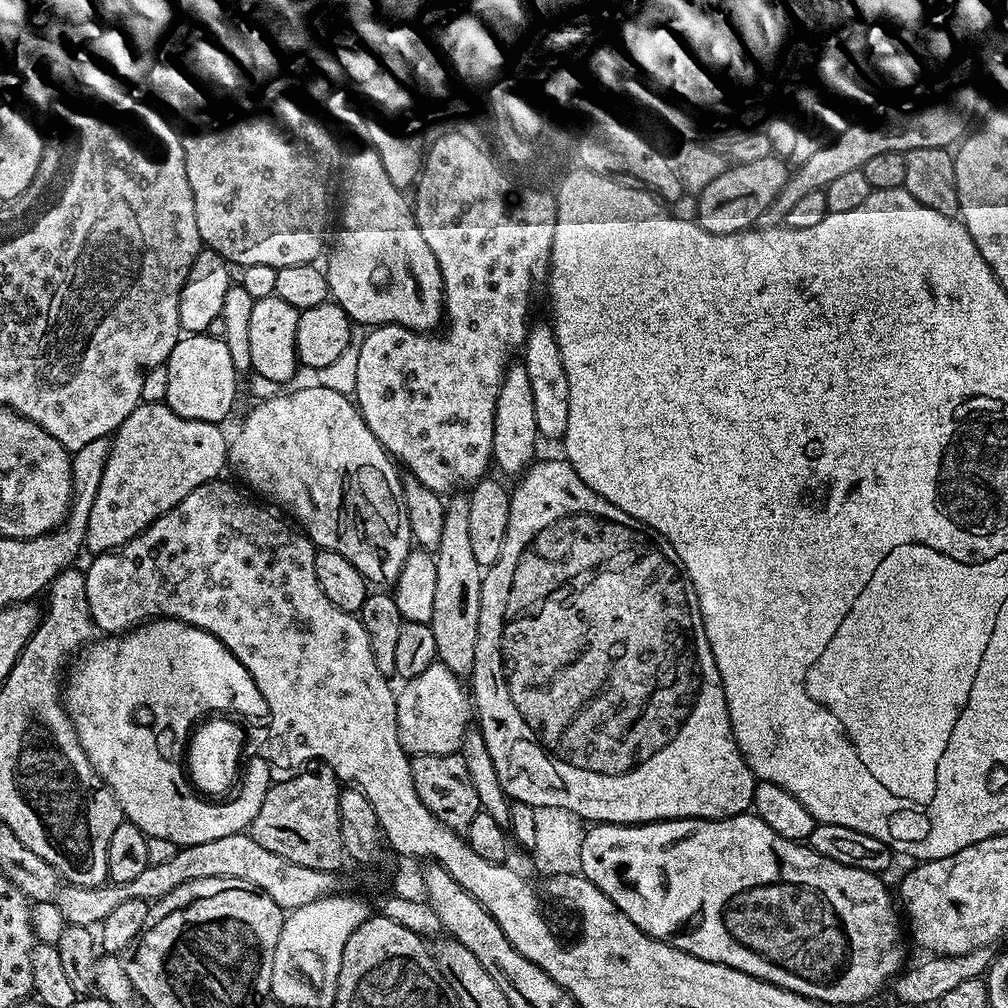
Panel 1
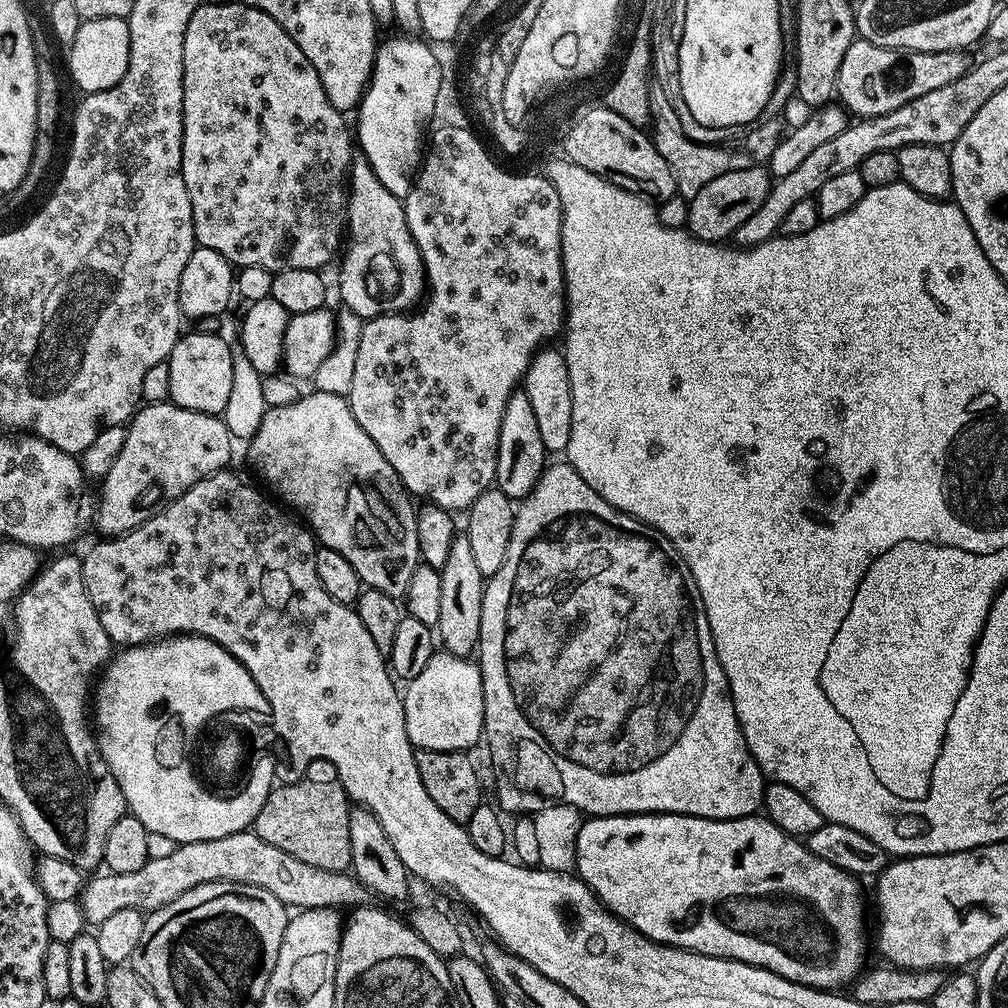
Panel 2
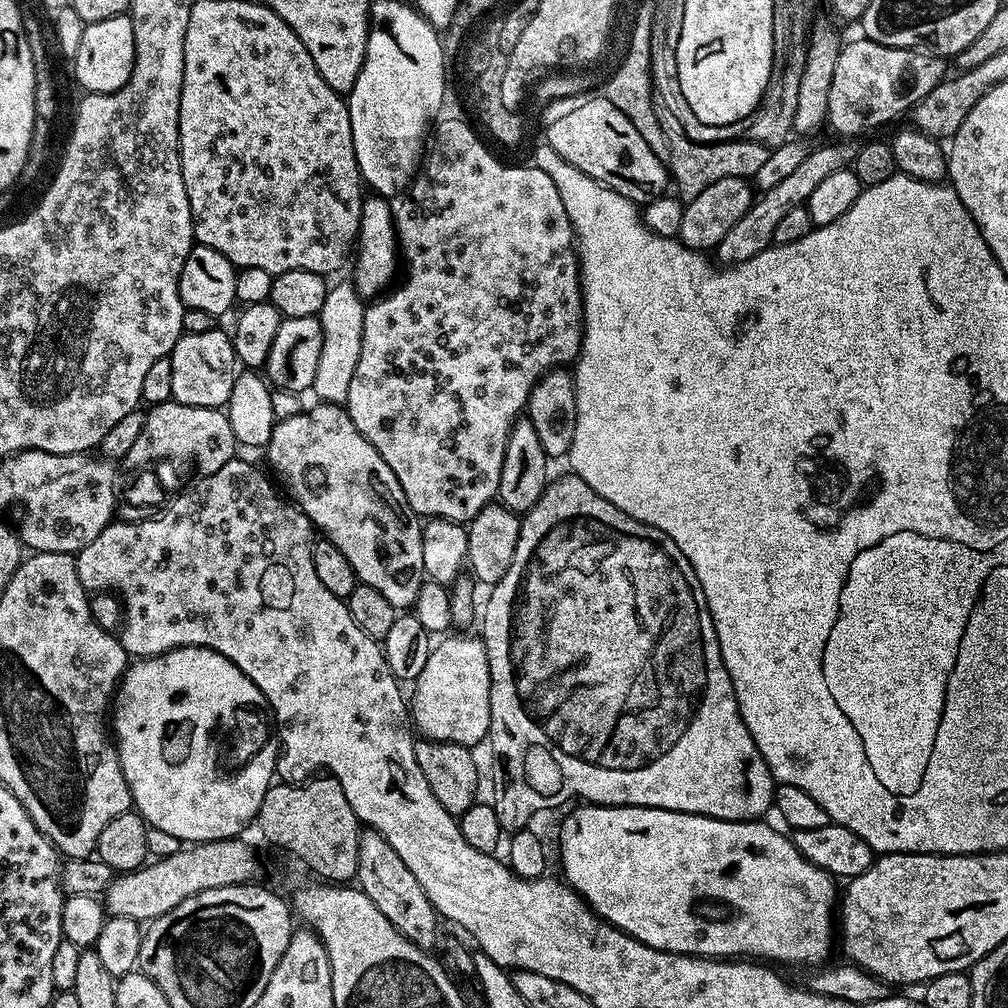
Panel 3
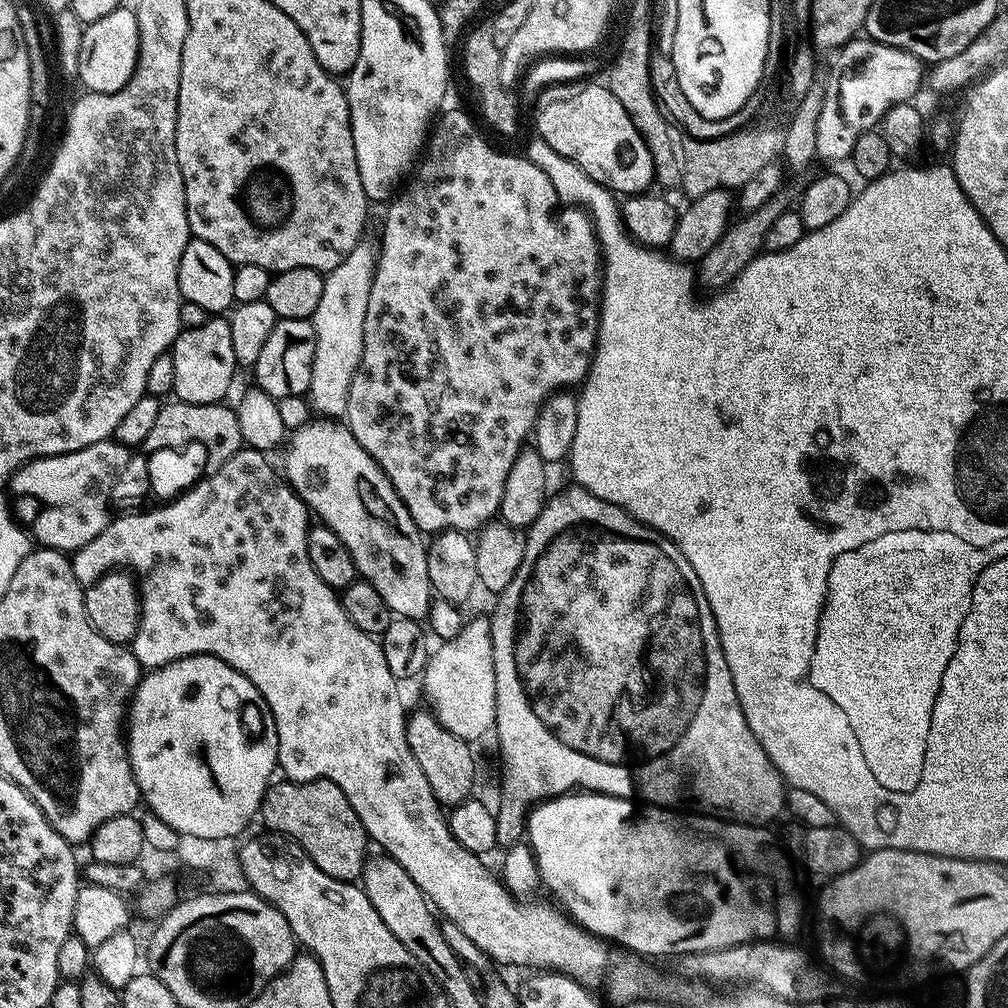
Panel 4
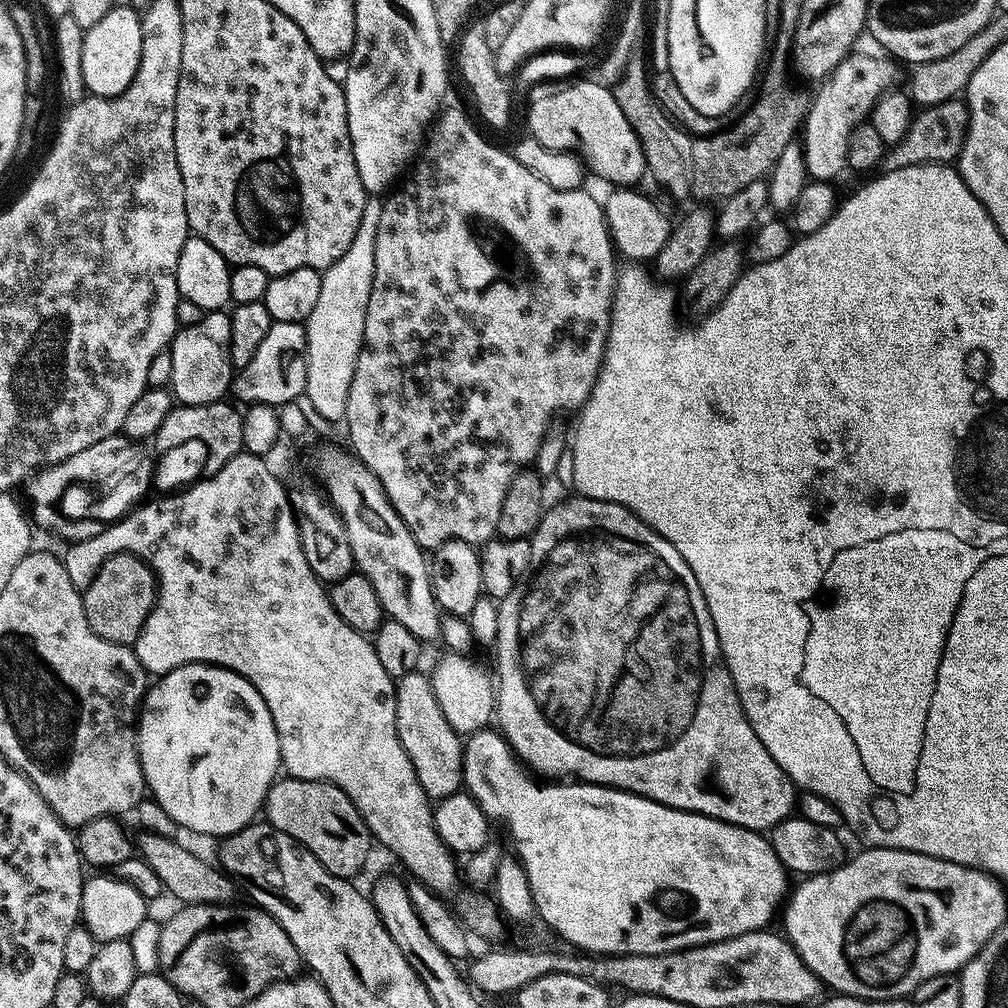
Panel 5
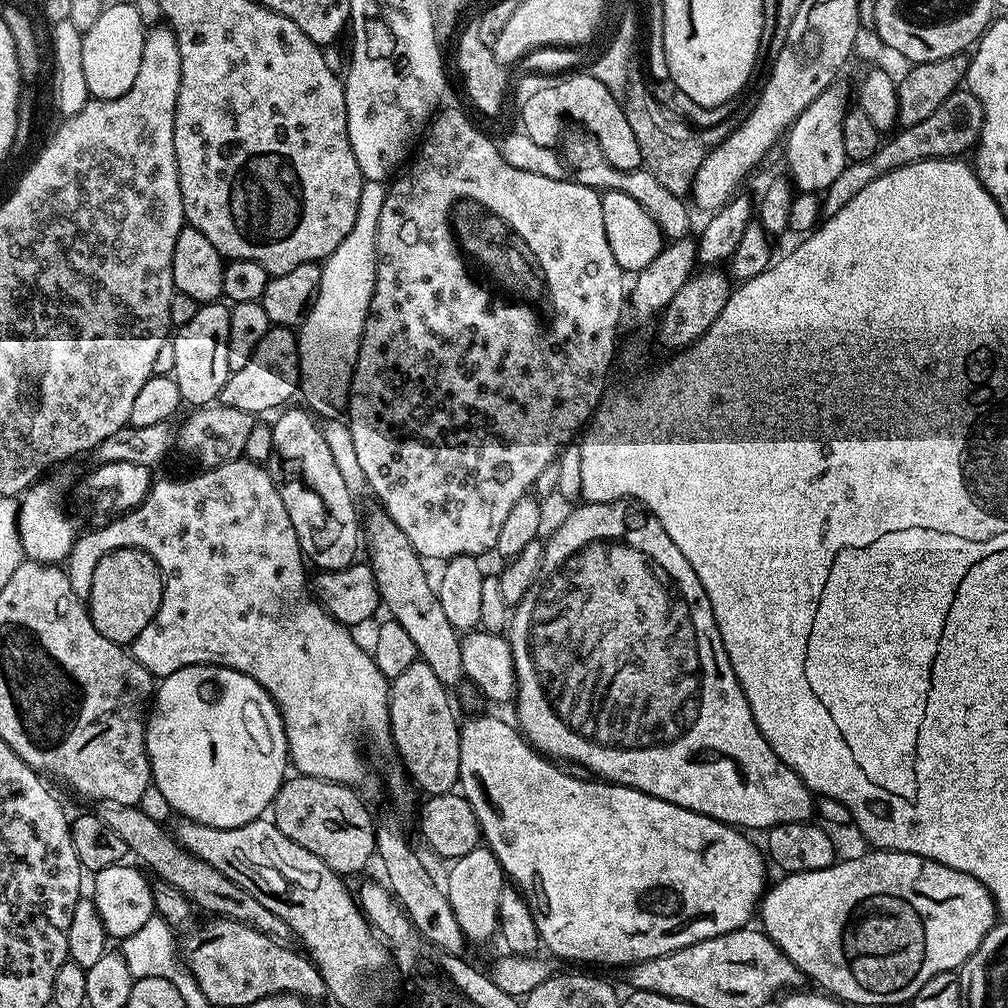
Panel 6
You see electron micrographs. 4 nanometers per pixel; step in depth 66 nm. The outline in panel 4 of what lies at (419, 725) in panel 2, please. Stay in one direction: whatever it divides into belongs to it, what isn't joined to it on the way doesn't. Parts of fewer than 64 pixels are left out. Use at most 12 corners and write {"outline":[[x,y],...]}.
{"outline":[[491,619],[428,657],[427,707],[469,744],[496,722]]}

